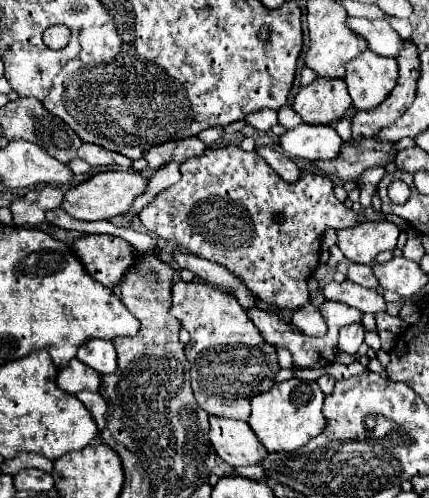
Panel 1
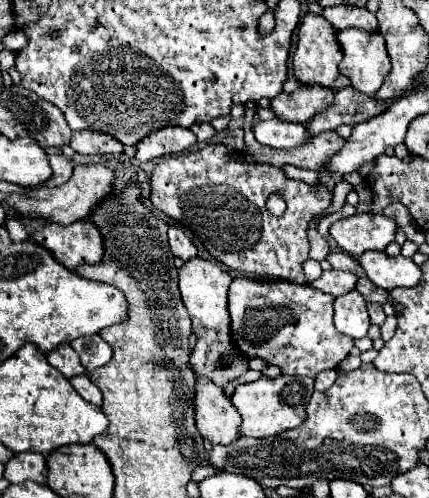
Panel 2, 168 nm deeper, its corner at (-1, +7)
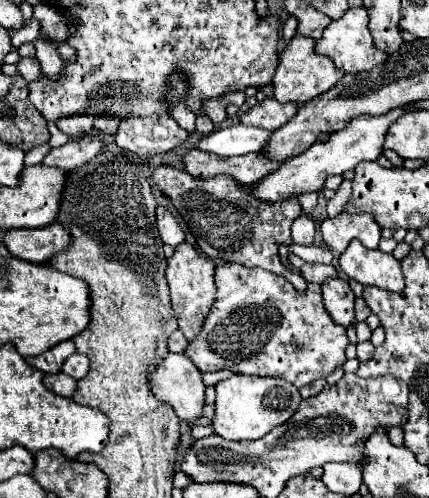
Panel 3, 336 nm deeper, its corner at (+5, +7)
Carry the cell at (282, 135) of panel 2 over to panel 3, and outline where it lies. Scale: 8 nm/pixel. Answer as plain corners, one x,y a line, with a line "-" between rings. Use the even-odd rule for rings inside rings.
236,124
236,126
226,126
204,136
198,148
206,152
214,152
218,156
242,156
248,152
264,150
270,136
272,136
270,130

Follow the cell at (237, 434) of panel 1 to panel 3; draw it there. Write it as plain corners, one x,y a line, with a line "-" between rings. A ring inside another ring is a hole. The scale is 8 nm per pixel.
168,354
160,366
156,366
152,370
152,374
148,376
150,384
152,384
152,392
158,400
170,404
174,408
174,412
180,416
180,420
186,422
194,422
198,418
202,418
202,410
204,410
204,382
202,382
202,372
192,364
192,360
188,360
188,356
184,354

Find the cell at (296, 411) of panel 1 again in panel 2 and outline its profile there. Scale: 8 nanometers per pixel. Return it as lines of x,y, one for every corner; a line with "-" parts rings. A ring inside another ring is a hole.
280,374
276,378
260,376
256,382
236,386
230,400
238,410
238,414
242,416
240,434
250,438
266,438
296,428
306,418
304,406
308,404
312,392
314,392
314,380
302,376
286,376
286,374

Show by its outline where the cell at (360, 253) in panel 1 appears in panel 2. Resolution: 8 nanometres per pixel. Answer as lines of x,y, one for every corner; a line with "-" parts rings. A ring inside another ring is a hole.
354,214
330,226
330,236
354,258
366,250
384,250
394,240
394,234
394,220
384,214

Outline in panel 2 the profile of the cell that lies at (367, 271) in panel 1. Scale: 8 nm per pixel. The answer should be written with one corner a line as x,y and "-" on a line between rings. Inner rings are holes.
330,252
330,254
326,256
326,260
328,260
328,262
330,262
330,266
332,266
332,268
336,268
336,270
354,272
358,278
366,276
366,274
364,274
364,272
358,268
358,262
356,262
356,258
352,258
352,256
344,254
344,252

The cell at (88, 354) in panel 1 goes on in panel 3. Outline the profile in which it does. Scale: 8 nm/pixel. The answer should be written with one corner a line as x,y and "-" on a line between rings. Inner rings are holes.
74,352
62,366
62,372
66,372
68,376
80,380
88,374
88,356
84,356
84,352

